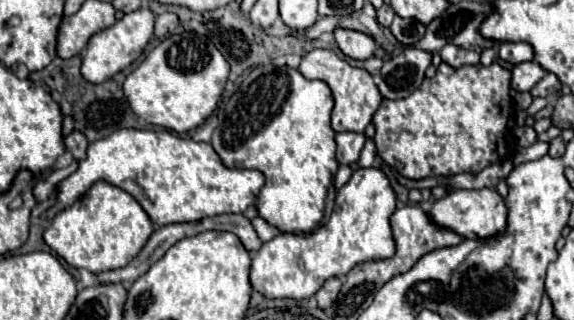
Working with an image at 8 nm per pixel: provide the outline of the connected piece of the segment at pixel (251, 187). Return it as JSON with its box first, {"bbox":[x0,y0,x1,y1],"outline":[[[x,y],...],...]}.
{"bbox":[45,128,265,226],"outline":[[[127,128],[89,144],[87,158],[79,162],[77,172],[59,184],[57,204],[45,212],[45,218],[51,220],[59,210],[71,206],[97,180],[107,180],[109,184],[129,192],[143,206],[155,226],[197,222],[207,216],[245,212],[265,184],[263,174],[257,170],[225,168],[211,144],[179,138],[167,130],[153,132]]]}

